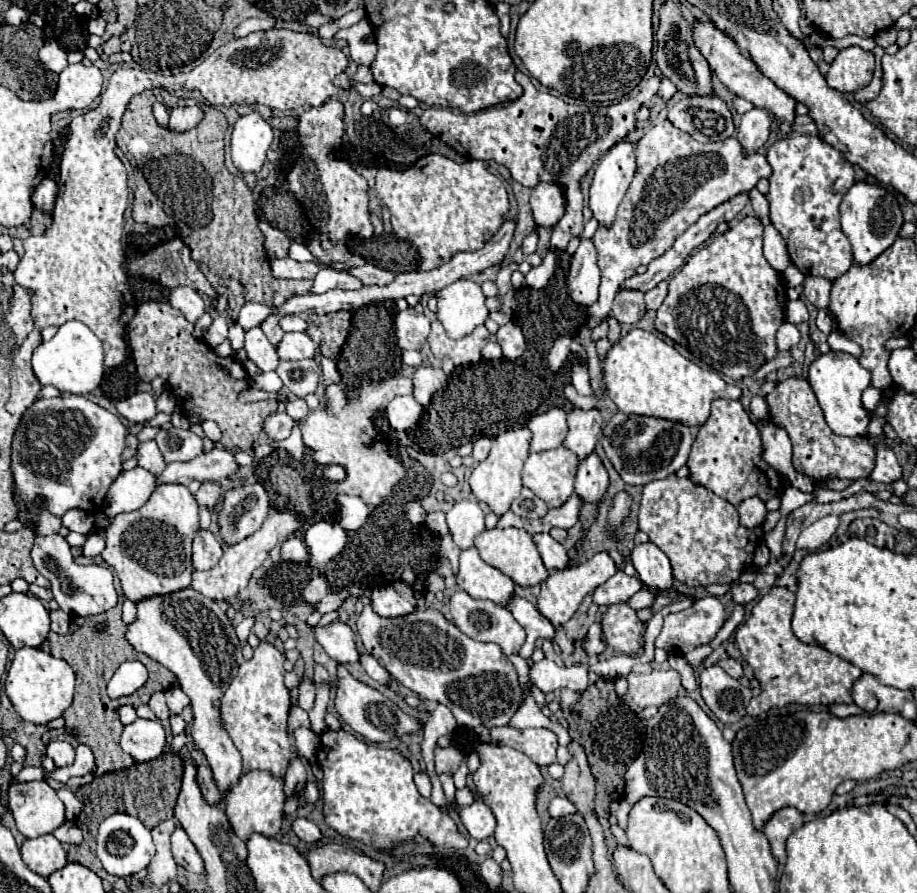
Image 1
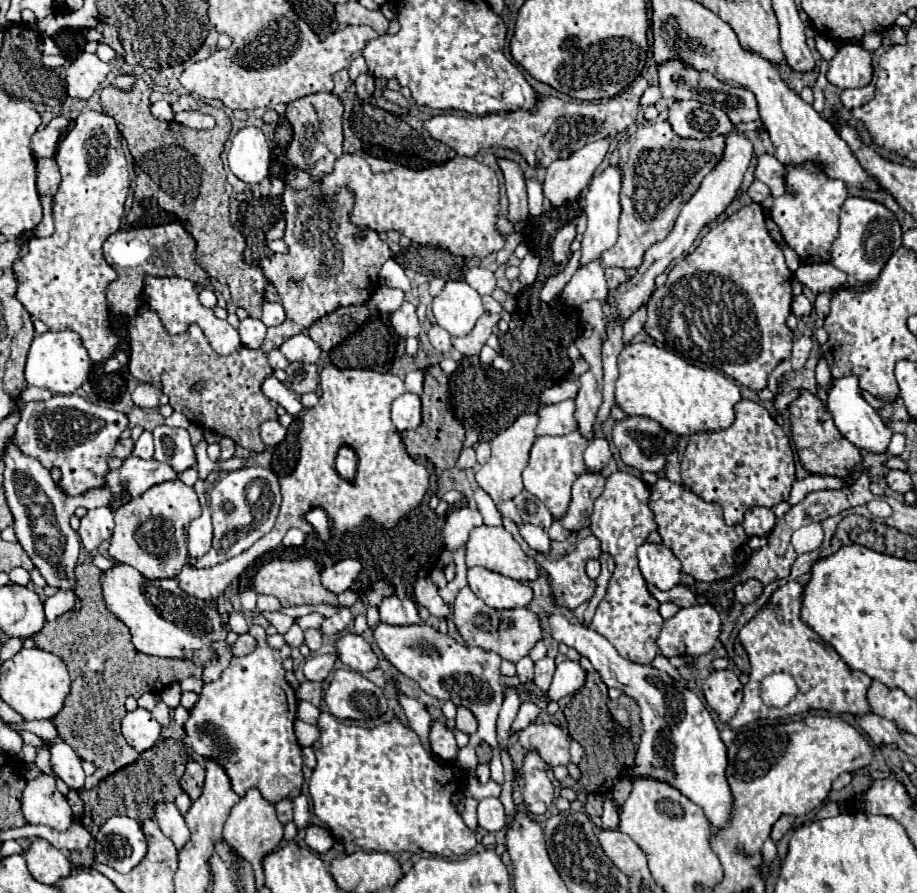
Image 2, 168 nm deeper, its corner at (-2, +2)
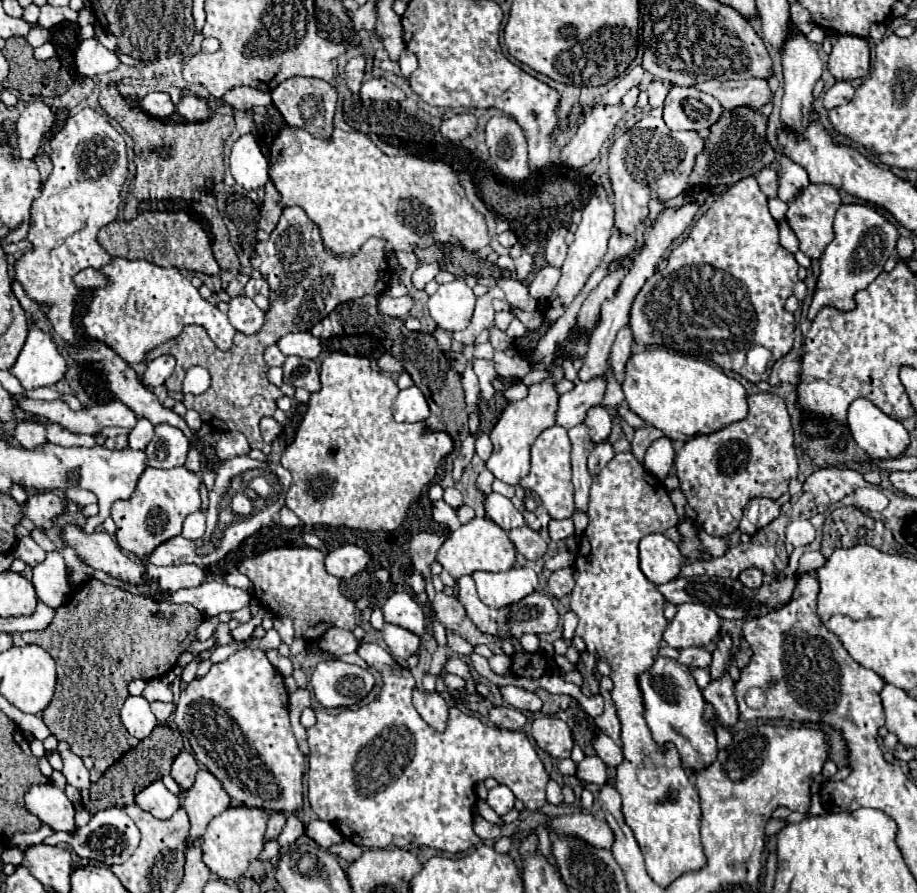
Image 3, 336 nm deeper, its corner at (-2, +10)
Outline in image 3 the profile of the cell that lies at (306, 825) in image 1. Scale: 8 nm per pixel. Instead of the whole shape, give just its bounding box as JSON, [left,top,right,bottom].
[305,819,345,849]

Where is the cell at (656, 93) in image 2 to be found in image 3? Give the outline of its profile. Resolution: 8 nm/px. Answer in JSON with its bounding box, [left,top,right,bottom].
[559,86,639,169]

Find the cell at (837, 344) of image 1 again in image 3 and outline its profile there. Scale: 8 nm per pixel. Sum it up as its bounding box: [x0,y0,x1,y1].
[807,205,899,321]

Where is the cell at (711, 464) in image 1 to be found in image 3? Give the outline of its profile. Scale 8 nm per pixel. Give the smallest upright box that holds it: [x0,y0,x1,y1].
[675,393,797,537]

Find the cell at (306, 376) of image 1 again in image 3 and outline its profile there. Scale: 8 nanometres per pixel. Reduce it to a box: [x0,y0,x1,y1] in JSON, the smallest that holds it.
[283,357,321,393]

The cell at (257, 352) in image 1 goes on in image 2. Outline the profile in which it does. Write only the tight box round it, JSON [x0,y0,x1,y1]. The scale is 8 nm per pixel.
[239,317,267,349]

